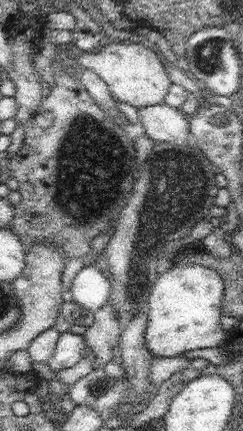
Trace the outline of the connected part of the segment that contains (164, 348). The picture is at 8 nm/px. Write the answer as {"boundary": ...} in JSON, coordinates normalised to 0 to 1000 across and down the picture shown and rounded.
{"boundary":[[[716,613],[708,626],[691,626],[654,638],[609,696],[609,756],[601,759],[601,807],[630,826],[712,828],[774,817],[774,812],[815,812],[815,807],[918,805],[922,784],[934,775],[905,752],[905,724],[914,715],[914,684],[922,684],[926,659],[905,645],[905,636],[872,622],[848,622],[831,613]]]}

